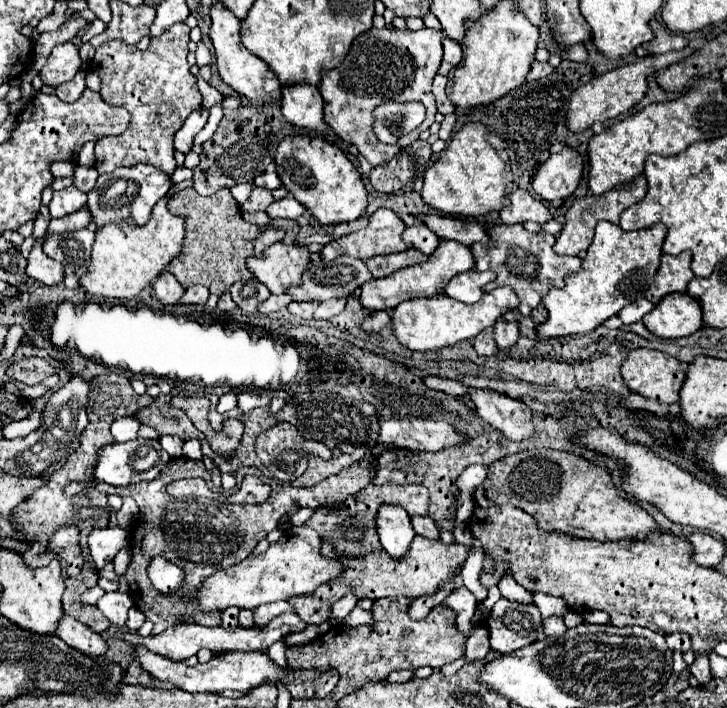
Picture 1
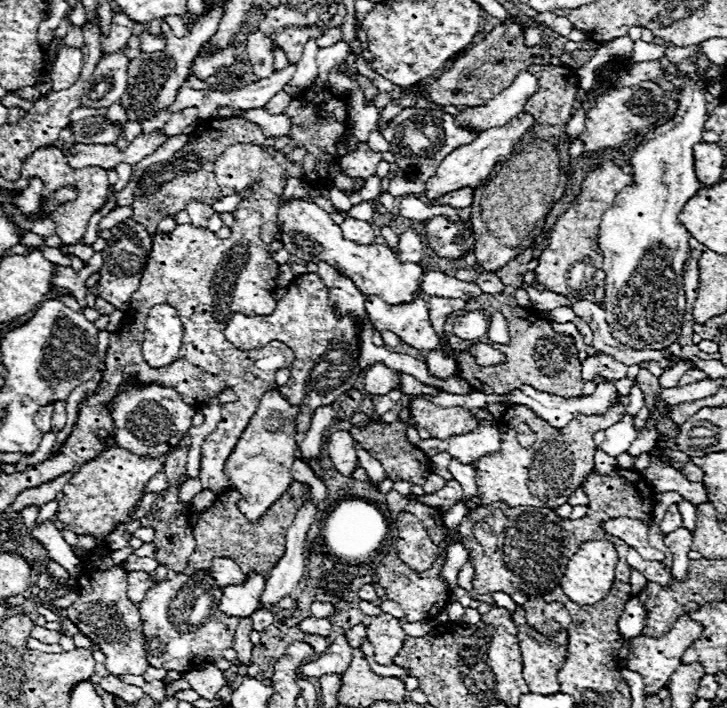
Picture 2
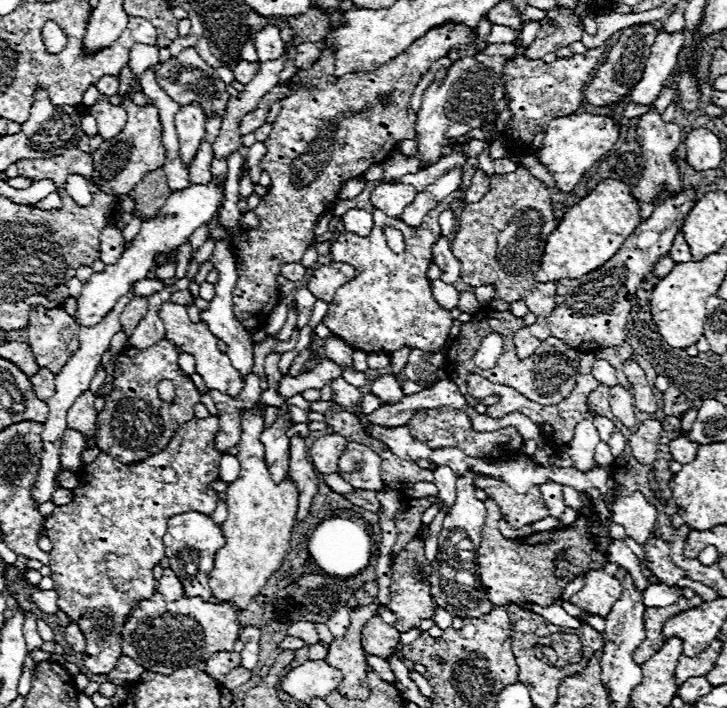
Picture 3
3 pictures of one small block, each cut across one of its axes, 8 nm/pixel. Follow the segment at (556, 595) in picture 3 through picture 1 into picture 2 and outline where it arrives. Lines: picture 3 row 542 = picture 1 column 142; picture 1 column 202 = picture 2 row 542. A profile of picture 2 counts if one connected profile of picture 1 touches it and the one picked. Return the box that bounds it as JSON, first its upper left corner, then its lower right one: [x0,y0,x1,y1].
[458,502,629,596]

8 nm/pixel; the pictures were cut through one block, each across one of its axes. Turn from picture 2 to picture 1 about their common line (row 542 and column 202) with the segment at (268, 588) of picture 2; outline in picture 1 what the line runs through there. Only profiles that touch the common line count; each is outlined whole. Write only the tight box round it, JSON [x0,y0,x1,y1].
[180,286,210,304]

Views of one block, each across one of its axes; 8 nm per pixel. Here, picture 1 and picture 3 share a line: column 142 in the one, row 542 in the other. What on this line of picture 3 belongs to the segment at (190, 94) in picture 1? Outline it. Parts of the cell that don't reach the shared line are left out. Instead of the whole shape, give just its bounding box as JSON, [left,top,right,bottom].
[44,416,222,674]

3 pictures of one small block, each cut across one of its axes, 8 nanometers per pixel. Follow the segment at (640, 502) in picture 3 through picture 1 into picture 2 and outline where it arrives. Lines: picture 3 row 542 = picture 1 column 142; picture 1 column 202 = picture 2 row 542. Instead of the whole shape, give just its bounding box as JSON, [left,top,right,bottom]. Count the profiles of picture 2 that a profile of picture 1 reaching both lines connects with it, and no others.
[602,516,664,562]

